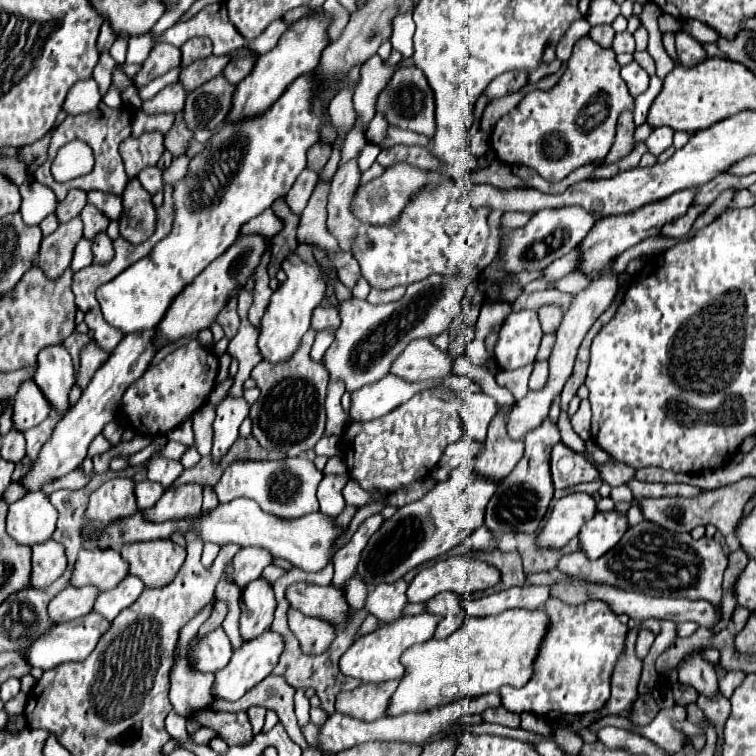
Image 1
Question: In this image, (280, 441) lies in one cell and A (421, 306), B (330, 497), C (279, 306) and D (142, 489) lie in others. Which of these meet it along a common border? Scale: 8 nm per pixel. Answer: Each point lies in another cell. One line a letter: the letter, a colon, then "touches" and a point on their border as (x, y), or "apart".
A: touches (326, 368)
B: apart
C: touches (293, 352)
D: apart

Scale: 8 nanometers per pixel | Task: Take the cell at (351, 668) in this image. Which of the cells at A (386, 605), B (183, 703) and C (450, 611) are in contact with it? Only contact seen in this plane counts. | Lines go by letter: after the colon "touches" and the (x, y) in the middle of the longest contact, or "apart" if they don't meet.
A: touches (393, 621)
B: apart
C: touches (437, 622)

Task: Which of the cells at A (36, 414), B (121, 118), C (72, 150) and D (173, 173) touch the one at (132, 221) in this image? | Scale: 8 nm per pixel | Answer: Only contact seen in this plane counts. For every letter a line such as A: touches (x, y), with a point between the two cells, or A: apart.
A: apart
B: touches (125, 187)
C: apart
D: apart

